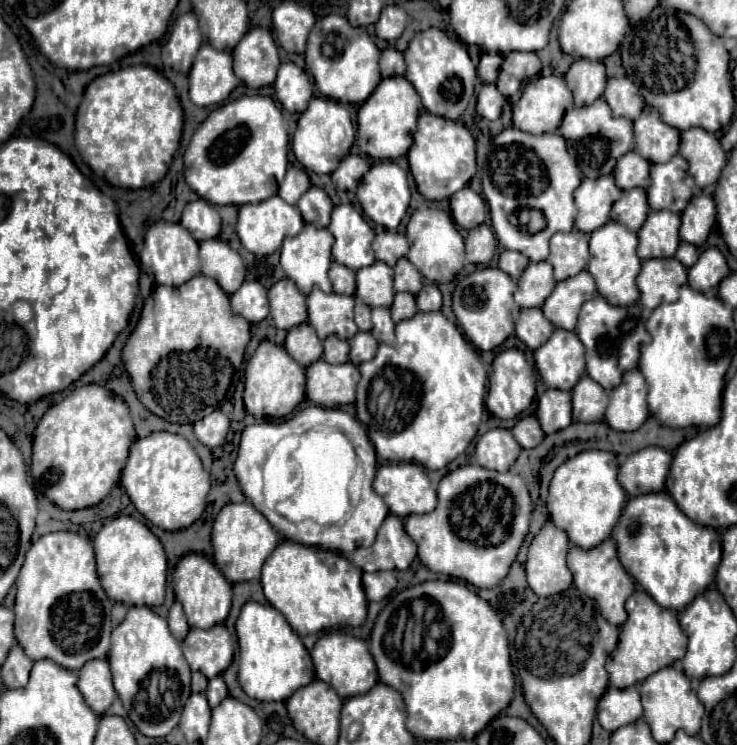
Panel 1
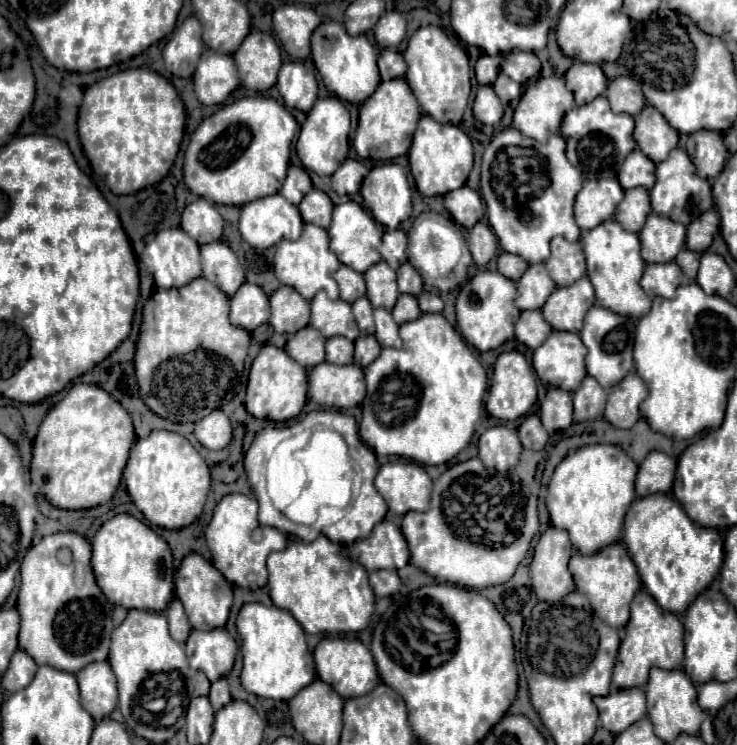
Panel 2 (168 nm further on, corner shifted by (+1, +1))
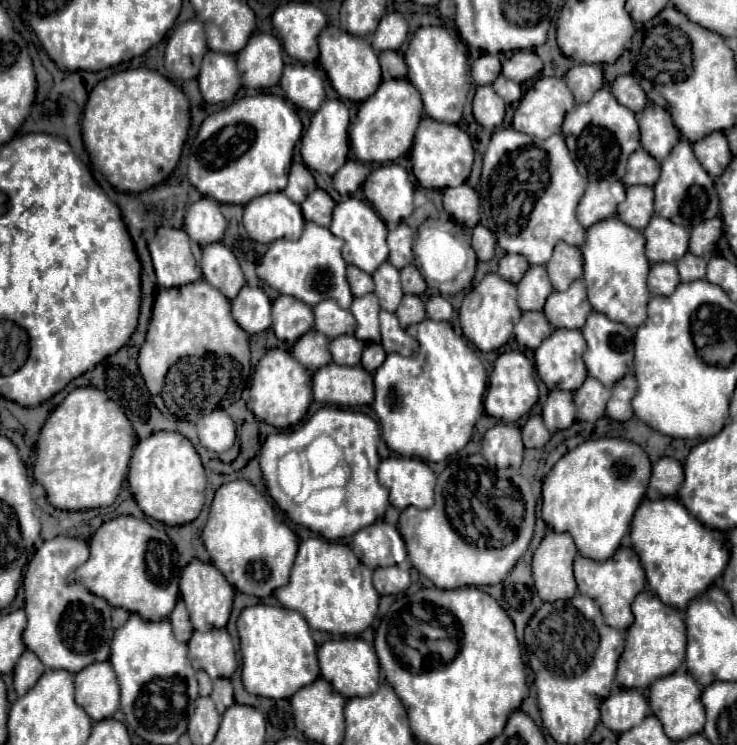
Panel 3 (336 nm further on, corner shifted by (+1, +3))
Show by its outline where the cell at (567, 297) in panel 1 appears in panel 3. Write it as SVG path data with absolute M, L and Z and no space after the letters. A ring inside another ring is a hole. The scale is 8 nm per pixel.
M576 279L566 291L554 291L544 305L544 313L552 327L582 329L592 305L588 303L586 287L582 279Z

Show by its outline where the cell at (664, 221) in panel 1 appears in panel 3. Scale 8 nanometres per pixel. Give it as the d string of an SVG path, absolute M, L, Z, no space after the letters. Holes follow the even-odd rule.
M654 215L644 229L646 237L646 257L652 263L658 261L678 261L688 251L688 229L680 227L668 219Z

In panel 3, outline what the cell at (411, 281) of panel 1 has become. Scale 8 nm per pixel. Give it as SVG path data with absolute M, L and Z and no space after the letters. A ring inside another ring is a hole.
M408 265L408 267L400 269L400 277L402 277L404 293L412 293L412 295L422 295L424 293L426 283L424 283L420 271L414 265Z

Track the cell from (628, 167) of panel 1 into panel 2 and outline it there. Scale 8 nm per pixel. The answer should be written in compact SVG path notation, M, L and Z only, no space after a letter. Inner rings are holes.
M634 149L624 165L620 167L618 173L618 181L624 189L632 189L632 187L646 187L652 189L652 185L656 183L656 165L644 157L644 153L640 153L640 149Z

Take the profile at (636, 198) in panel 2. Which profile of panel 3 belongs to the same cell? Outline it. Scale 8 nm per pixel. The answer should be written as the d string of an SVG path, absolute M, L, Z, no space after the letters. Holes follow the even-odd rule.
M632 185L626 187L626 199L618 205L618 219L634 229L644 229L654 213L652 187Z

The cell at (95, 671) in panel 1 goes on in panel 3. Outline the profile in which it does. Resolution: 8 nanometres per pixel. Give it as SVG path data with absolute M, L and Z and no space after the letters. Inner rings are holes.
M108 661L92 663L76 675L76 703L92 721L112 717L120 705L120 687Z

